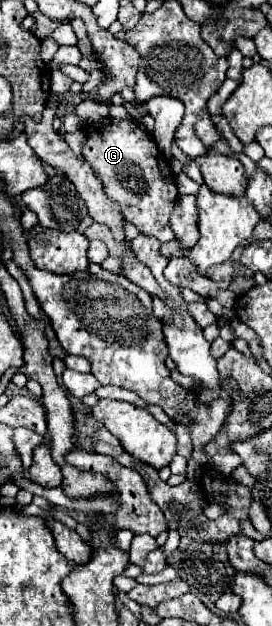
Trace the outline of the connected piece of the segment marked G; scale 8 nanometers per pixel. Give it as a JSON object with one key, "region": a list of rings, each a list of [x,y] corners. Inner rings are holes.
{"region":[[[109,116],[99,122],[85,124],[83,132],[83,158],[93,166],[93,170],[101,178],[105,194],[121,206],[125,220],[137,226],[141,234],[153,236],[159,242],[173,240],[175,236],[169,228],[169,216],[177,198],[175,174],[165,154],[161,154],[161,150],[155,146],[151,134],[137,126],[135,120],[115,120]]]}

